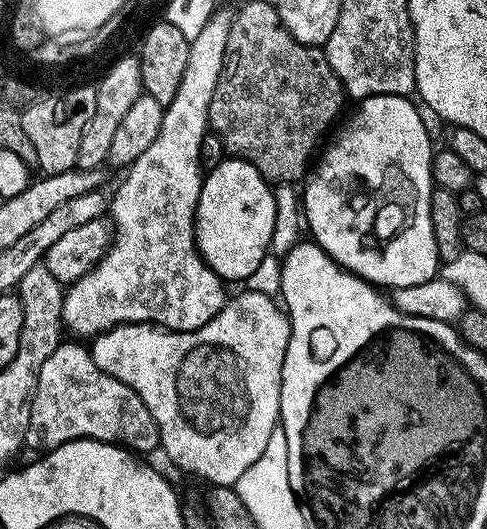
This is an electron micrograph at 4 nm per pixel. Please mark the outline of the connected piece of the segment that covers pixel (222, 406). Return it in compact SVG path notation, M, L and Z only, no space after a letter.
M243 290L235 300L233 297L226 303L224 310L220 310L220 314L216 314L216 318L212 318L212 322L208 322L208 326L204 326L200 330L171 332L152 324L122 324L93 341L92 355L96 366L100 366L100 370L104 370L104 374L116 378L121 384L136 390L136 394L140 394L144 406L148 406L148 410L152 414L152 418L156 418L156 426L160 426L161 451L166 452L167 458L176 467L183 468L190 476L199 476L200 479L207 480L207 485L215 488L234 488L240 482L240 478L244 478L244 474L248 474L248 470L252 470L252 466L256 466L256 462L260 462L260 458L264 458L264 450L268 450L268 442L271 440L272 434L280 427L282 375L284 374L284 358L288 354L289 345L290 318L280 307L279 301L275 297L265 296L259 292Z

